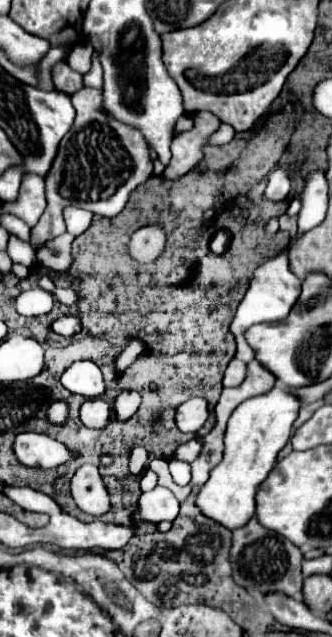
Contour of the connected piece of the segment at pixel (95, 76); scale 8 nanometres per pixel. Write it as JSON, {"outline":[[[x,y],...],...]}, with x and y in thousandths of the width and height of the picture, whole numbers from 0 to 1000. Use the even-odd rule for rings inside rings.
{"outline":[[[283,83],[277,89],[277,108],[265,118],[253,118],[253,133],[259,137],[289,137],[289,140],[307,140],[307,105],[301,105],[301,96]]]}

